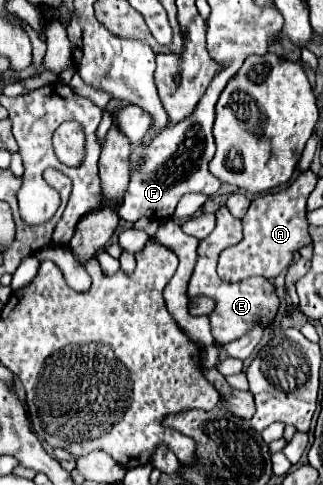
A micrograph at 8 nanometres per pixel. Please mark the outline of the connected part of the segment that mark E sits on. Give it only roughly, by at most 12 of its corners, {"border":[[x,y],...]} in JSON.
{"border":[[227,207],[199,241],[187,297],[209,297],[215,343],[269,329],[279,297],[269,279],[227,283],[219,253],[243,237]]}

